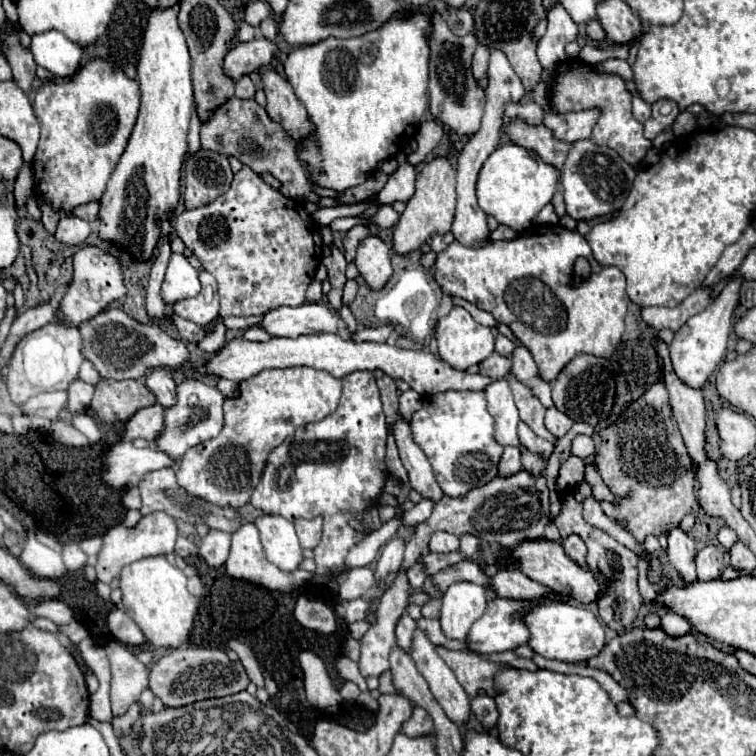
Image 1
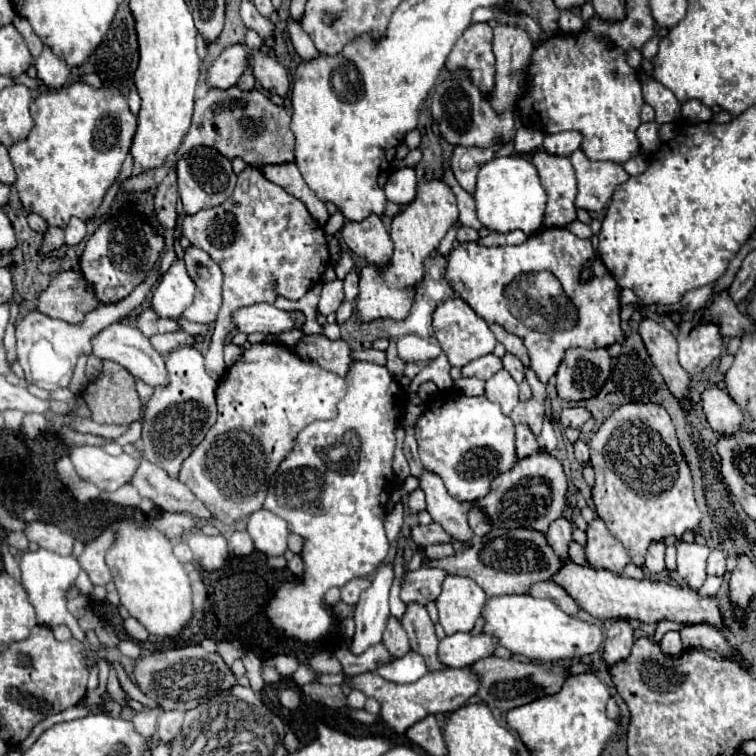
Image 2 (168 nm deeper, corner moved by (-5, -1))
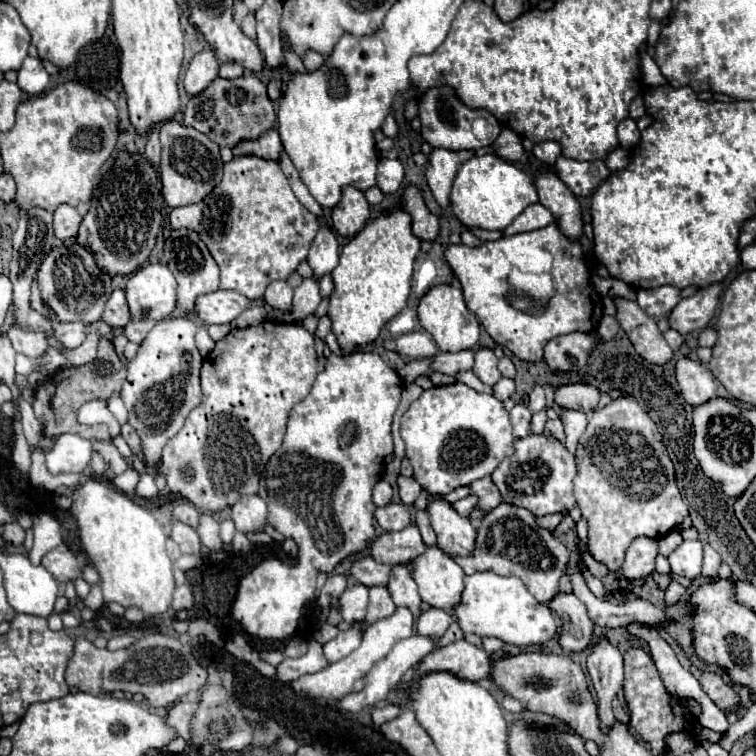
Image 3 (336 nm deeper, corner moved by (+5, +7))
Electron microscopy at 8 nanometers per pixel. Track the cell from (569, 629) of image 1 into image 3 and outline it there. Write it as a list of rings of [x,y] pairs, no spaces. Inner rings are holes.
[[[478,572],[466,576],[462,604],[456,606],[456,620],[464,632],[478,634],[482,638],[492,636],[500,638],[506,644],[520,648],[542,646],[552,638],[558,638],[558,624],[552,610],[546,604],[540,604],[514,576],[498,576],[490,572]]]

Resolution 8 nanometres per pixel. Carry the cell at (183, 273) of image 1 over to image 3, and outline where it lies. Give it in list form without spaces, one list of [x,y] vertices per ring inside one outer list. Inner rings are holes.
[[[164,262],[148,264],[130,274],[126,300],[132,320],[164,320],[176,308],[176,278]]]

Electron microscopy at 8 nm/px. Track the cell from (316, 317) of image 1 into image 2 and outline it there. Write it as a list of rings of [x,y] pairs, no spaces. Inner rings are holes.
[[[272,304],[244,306],[244,310],[236,310],[236,314],[232,314],[232,322],[236,330],[244,334],[252,334],[252,332],[280,334],[294,328],[294,316],[290,312],[278,310]]]

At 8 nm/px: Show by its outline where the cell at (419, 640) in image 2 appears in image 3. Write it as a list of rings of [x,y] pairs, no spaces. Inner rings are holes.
[[[394,566],[394,578],[390,578],[390,596],[398,608],[408,608],[414,614],[414,628],[420,618],[420,596],[416,590],[416,582],[408,574],[406,566]]]

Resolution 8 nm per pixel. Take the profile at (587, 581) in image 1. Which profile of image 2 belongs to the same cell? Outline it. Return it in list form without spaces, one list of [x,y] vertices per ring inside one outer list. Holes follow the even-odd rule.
[[[564,562],[564,566],[554,576],[554,582],[560,584],[582,610],[596,618],[616,618],[630,620],[638,618],[640,622],[660,622],[674,620],[678,624],[712,624],[720,626],[720,608],[716,598],[698,596],[692,588],[670,586],[666,582],[650,580],[632,580],[610,570],[596,570],[592,566],[578,566],[574,562]]]

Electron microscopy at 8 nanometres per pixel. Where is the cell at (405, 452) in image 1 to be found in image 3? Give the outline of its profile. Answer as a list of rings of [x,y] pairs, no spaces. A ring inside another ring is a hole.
[[[432,496],[426,508],[430,524],[438,536],[438,546],[446,554],[466,556],[474,550],[476,530],[466,516],[460,516],[442,496]]]

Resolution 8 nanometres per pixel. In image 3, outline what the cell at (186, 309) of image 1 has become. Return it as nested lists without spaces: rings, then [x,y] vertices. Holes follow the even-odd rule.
[[[186,228],[172,230],[170,238],[164,244],[164,258],[178,282],[178,306],[184,312],[194,312],[198,296],[218,290],[218,282],[220,282],[218,264],[214,262],[206,244],[198,238],[198,234],[194,230],[186,230]]]

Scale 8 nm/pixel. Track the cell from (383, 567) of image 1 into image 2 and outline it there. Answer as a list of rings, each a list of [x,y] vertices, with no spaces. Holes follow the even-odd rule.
[[[384,564],[378,568],[376,578],[372,580],[372,588],[360,594],[360,600],[354,610],[356,632],[350,644],[350,652],[354,656],[366,652],[370,646],[382,642],[382,632],[386,628],[386,620],[390,616],[388,610],[388,592],[394,580],[392,566]]]

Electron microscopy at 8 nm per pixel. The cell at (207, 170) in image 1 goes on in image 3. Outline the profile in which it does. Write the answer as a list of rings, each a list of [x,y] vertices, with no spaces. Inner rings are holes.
[[[176,120],[164,122],[160,126],[160,142],[162,142],[162,184],[164,184],[164,200],[170,208],[188,206],[204,200],[222,180],[222,158],[220,148],[206,134],[188,128]]]

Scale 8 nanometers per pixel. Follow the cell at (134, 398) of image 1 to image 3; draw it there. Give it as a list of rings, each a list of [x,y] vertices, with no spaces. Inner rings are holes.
[[[102,338],[98,344],[98,358],[94,362],[90,362],[86,366],[62,370],[58,376],[48,378],[46,384],[42,388],[38,388],[34,412],[36,412],[38,420],[44,424],[44,434],[58,436],[64,432],[72,432],[86,440],[104,440],[104,442],[110,440],[106,424],[96,424],[96,426],[80,424],[78,410],[88,400],[110,400],[114,394],[118,394],[122,390],[124,380],[126,380],[126,366],[118,360],[118,356],[114,352],[114,344],[106,338]]]

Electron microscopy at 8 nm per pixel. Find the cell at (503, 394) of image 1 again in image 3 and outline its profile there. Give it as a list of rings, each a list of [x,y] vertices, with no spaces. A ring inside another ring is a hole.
[[[482,348],[476,352],[476,362],[474,362],[472,372],[488,386],[494,386],[502,378],[502,374],[498,370],[498,358],[494,356],[494,352],[490,348]]]

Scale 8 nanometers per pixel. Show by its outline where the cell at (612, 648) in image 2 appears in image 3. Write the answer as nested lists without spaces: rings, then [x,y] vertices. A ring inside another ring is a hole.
[[[600,638],[590,648],[590,656],[586,660],[588,672],[592,676],[594,690],[598,694],[598,718],[600,718],[600,730],[606,734],[614,726],[614,712],[612,712],[612,698],[618,694],[624,682],[622,672],[622,652],[618,646],[608,642],[606,638]]]

